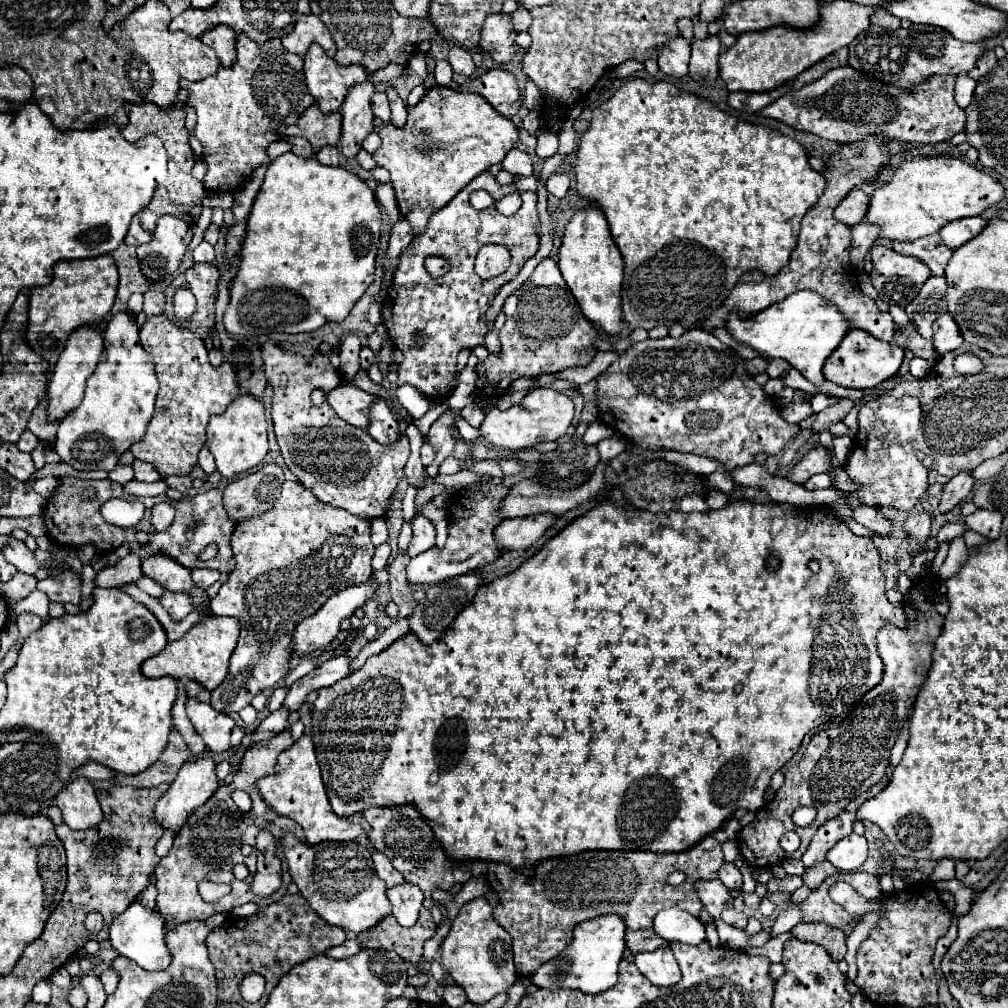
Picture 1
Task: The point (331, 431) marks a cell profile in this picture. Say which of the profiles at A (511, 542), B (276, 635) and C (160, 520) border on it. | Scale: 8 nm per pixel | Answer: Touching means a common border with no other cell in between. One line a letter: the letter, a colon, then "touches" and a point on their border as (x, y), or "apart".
A: apart
B: touches (330, 504)
C: apart

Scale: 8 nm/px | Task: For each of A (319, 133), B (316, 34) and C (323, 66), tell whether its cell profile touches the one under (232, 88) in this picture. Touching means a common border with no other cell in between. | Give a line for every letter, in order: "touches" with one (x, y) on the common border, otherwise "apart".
A: touches (295, 122)
B: touches (288, 50)
C: touches (306, 83)

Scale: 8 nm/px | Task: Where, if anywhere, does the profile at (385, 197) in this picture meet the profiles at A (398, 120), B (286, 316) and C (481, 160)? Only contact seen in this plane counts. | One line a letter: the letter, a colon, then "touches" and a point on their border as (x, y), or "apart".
A: apart
B: touches (376, 199)
C: touches (395, 198)

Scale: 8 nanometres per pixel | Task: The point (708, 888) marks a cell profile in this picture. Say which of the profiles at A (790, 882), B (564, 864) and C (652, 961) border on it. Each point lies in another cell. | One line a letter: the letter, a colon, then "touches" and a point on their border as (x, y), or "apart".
A: apart
B: touches (696, 891)
C: apart

